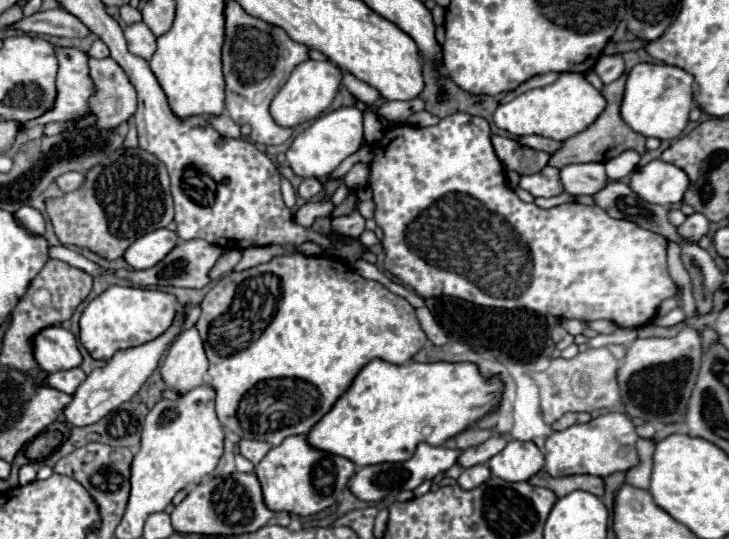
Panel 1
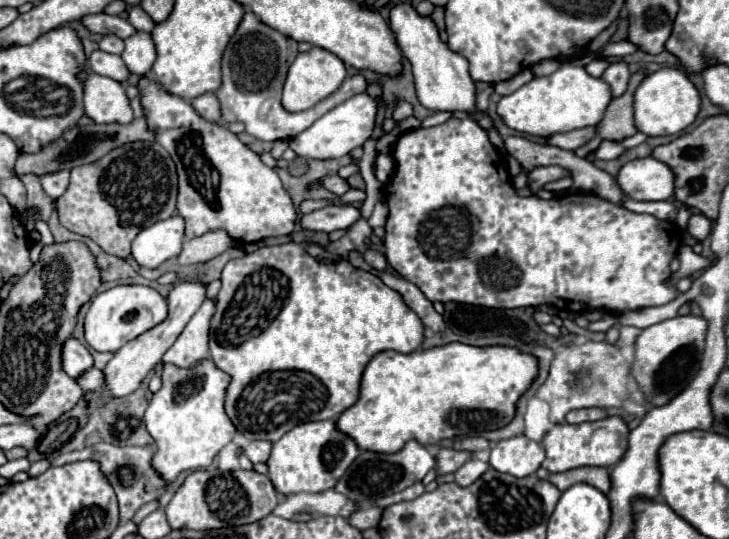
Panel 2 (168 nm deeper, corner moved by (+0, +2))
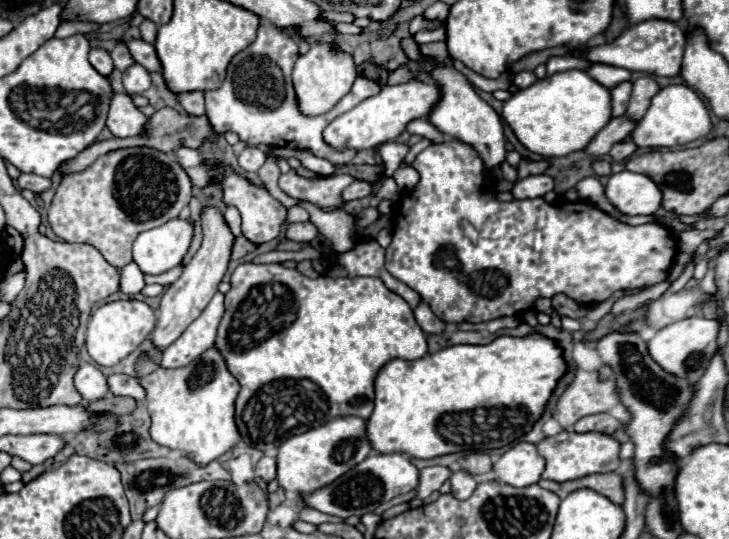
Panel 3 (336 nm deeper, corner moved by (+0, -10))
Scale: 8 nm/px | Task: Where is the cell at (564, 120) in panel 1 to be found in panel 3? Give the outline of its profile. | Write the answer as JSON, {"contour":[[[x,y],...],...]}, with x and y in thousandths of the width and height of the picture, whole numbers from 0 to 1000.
{"contour":[[[768,134],[757,145],[735,148],[730,160],[694,186],[689,219],[727,282],[741,289],[776,289],[801,278],[804,267],[834,230],[840,219],[837,167],[812,148],[804,134]]]}

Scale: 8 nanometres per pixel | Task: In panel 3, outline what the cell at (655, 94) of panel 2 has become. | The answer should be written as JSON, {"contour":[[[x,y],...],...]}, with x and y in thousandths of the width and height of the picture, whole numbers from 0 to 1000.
{"contour":[[[919,156],[894,182],[886,215],[872,230],[867,245],[867,260],[878,275],[922,275],[968,252],[974,237],[977,230],[974,230],[971,200],[960,186],[960,178],[941,156]]]}

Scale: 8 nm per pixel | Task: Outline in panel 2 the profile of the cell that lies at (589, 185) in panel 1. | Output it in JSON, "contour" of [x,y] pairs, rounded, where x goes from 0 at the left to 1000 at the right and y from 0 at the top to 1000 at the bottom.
{"contour":[[[735,308],[724,319],[724,349],[735,360],[746,341],[768,334],[774,327],[779,327],[779,319],[774,319],[768,308]]]}

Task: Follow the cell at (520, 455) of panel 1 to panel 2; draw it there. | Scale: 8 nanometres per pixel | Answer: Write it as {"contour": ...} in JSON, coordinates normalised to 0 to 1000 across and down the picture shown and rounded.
{"contour":[[[722,809],[686,816],[672,839],[672,865],[683,876],[719,887],[733,879],[746,853],[746,831]]]}

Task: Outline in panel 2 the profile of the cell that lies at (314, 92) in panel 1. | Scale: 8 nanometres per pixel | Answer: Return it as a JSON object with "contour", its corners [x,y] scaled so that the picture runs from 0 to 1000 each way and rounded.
{"contour":[[[428,85],[422,96],[412,96],[406,104],[406,111],[401,115],[398,130],[395,130],[395,145],[390,152],[390,178],[387,178],[387,193],[390,200],[395,200],[395,208],[414,208],[428,200],[431,193],[436,193],[439,186],[450,182],[455,171],[461,171],[466,163],[466,156],[475,145],[475,122],[472,115],[436,85]]]}

